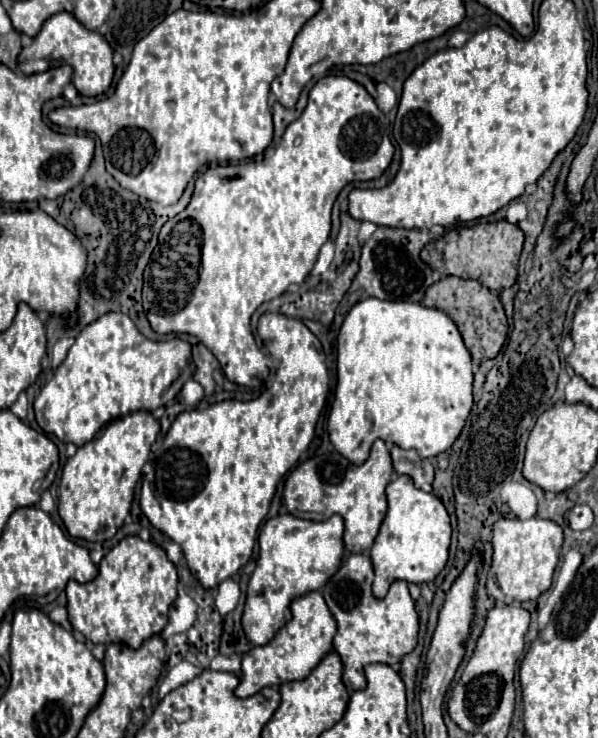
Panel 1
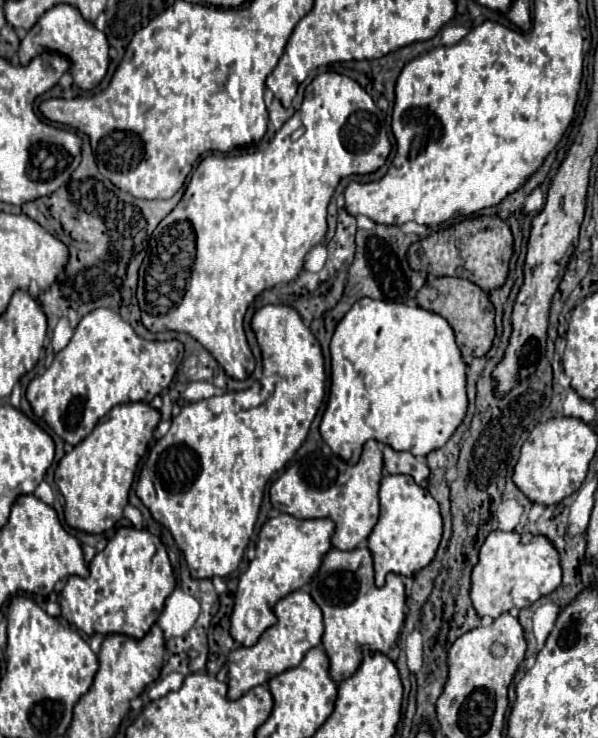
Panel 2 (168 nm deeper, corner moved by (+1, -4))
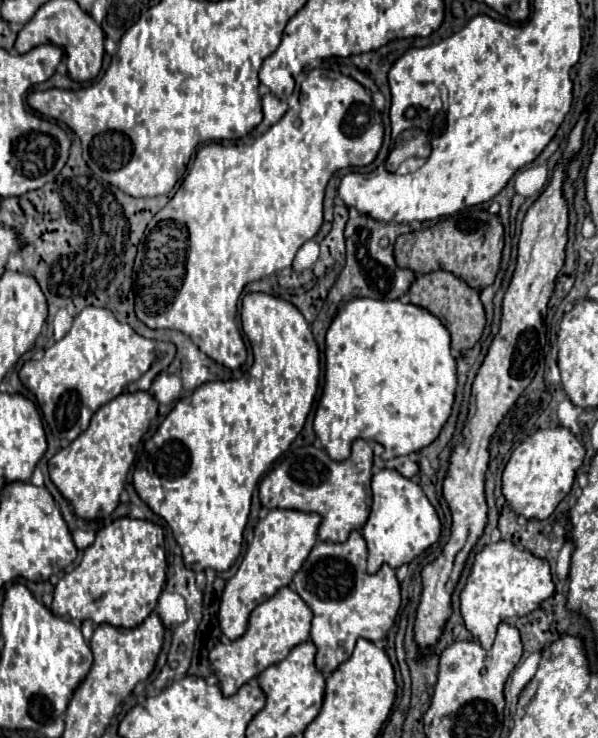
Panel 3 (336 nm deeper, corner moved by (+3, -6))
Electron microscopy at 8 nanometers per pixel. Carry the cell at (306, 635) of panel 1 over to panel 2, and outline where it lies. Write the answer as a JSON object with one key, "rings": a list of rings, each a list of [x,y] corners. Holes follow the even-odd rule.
{"rings":[[[296,590],[296,592],[288,594],[274,606],[274,614],[278,618],[276,626],[268,628],[254,646],[236,648],[234,652],[230,652],[230,656],[228,656],[228,668],[230,668],[228,698],[230,700],[238,700],[238,698],[242,698],[242,694],[246,694],[246,690],[266,684],[266,682],[270,682],[270,678],[274,678],[286,670],[292,670],[294,666],[298,666],[298,662],[302,662],[302,658],[306,656],[306,650],[320,646],[322,610],[318,610],[318,604],[310,598],[308,592]]]}

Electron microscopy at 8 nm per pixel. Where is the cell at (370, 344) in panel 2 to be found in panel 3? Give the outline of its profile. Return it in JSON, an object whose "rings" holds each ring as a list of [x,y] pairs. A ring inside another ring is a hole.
{"rings":[[[354,298],[350,300],[332,320],[328,332],[326,332],[326,380],[324,380],[324,390],[322,390],[322,398],[318,402],[316,414],[314,414],[314,432],[320,438],[322,446],[326,448],[328,456],[332,460],[346,460],[350,456],[350,444],[356,438],[364,438],[364,440],[376,440],[384,446],[384,458],[396,458],[402,454],[412,454],[422,450],[424,446],[432,444],[436,440],[436,436],[440,434],[442,426],[446,424],[450,412],[452,412],[452,404],[454,404],[454,392],[456,392],[456,362],[450,354],[450,334],[444,328],[444,324],[430,314],[428,310],[414,306],[414,304],[402,304],[400,300],[372,300],[372,298]]]}

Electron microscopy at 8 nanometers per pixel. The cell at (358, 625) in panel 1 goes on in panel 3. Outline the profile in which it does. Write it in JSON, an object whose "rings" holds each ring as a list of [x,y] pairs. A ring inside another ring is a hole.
{"rings":[[[354,530],[342,544],[318,542],[300,572],[292,578],[292,588],[314,614],[310,640],[316,644],[318,652],[314,662],[324,678],[350,658],[360,636],[372,642],[384,640],[398,614],[400,584],[396,580],[396,572],[388,564],[382,564],[376,574],[368,574],[366,556],[364,538],[358,530]]]}

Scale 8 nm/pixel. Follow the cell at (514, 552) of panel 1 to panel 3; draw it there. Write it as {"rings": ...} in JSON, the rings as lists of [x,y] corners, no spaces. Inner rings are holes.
{"rings":[[[500,540],[496,544],[484,546],[484,550],[476,554],[472,572],[460,594],[460,602],[462,602],[460,610],[466,628],[480,642],[480,646],[488,650],[492,648],[496,628],[500,622],[512,616],[530,614],[546,598],[550,598],[552,592],[554,592],[554,582],[548,562],[532,556],[526,550],[518,550],[512,542]]]}

